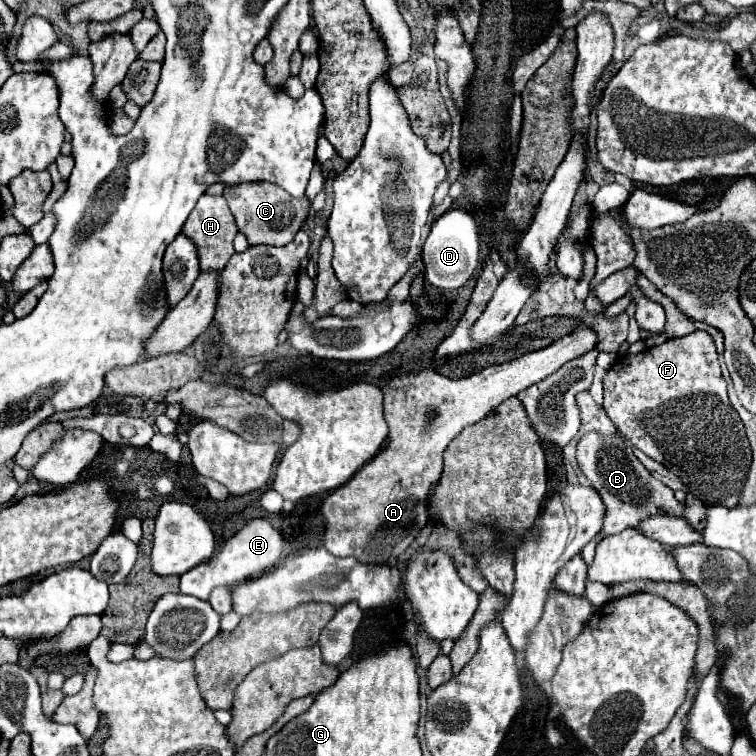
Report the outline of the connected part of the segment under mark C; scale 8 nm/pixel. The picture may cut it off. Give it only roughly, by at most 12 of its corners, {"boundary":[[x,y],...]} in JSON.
{"boundary":[[272,182],[226,186],[250,246],[288,244],[310,210]]}

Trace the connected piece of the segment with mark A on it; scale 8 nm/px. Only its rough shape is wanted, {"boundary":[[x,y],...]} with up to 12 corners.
{"boundary":[[594,328],[384,390],[386,446],[322,504],[324,548],[386,564],[428,522],[444,448],[594,350]]}

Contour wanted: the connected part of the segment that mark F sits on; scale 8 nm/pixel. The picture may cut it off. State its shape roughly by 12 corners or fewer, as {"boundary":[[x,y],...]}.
{"boundary":[[710,334],[620,356],[602,408],[708,506],[752,452]]}

